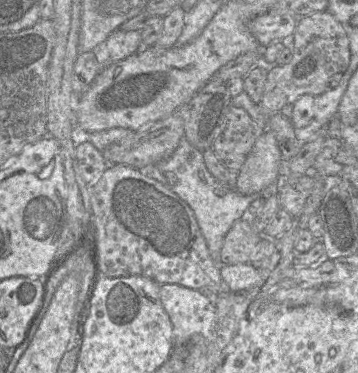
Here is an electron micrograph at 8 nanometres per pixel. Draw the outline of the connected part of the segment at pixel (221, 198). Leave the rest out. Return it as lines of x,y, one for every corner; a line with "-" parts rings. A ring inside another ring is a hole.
185,136
179,142
173,154
155,164
140,169
141,173
157,180
177,194
193,210
200,230
206,240
212,259
220,264
220,253
224,238
233,223
241,219
248,206
260,197
260,194
244,195
235,190
238,172
229,169
228,183
216,179
207,169
203,153
195,148

